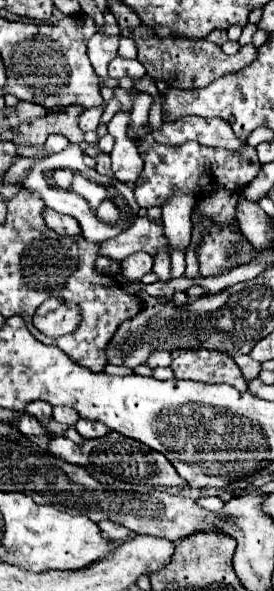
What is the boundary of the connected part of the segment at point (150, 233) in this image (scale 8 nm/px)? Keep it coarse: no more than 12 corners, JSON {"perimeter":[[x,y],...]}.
{"perimeter":[[136,218],[126,232],[98,244],[98,256],[122,262],[130,252],[168,248],[164,226]]}

